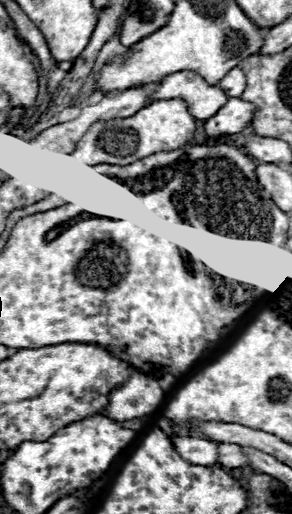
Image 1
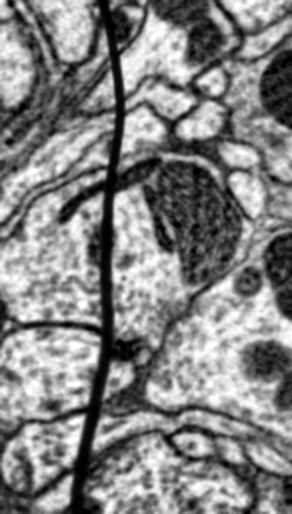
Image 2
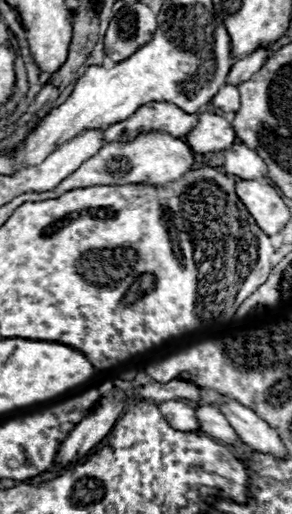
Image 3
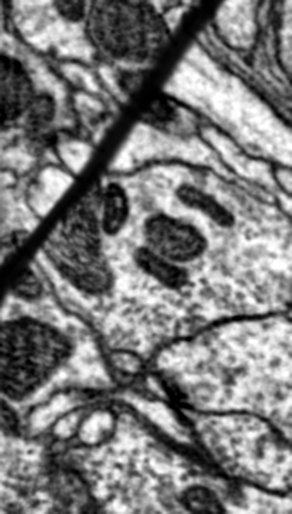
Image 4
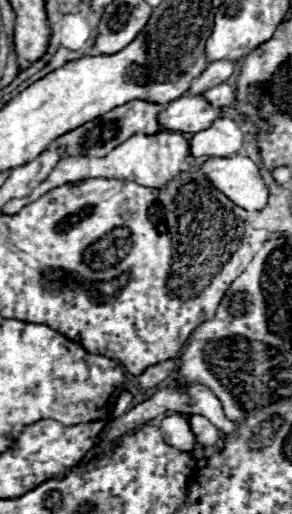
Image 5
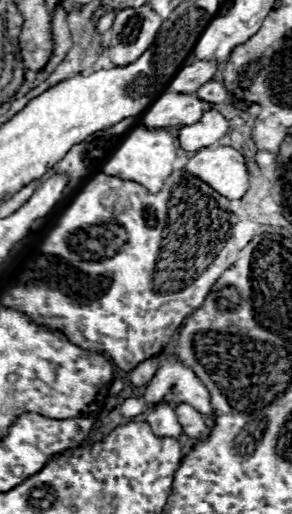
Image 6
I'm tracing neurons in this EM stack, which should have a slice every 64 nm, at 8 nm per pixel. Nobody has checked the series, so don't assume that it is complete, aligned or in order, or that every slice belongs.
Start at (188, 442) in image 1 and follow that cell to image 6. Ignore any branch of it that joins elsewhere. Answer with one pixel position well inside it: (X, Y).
(164, 422)

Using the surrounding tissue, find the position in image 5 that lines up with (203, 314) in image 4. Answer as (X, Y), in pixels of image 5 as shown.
(78, 329)

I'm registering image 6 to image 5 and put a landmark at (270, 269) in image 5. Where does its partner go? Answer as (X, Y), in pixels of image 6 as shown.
(260, 261)

